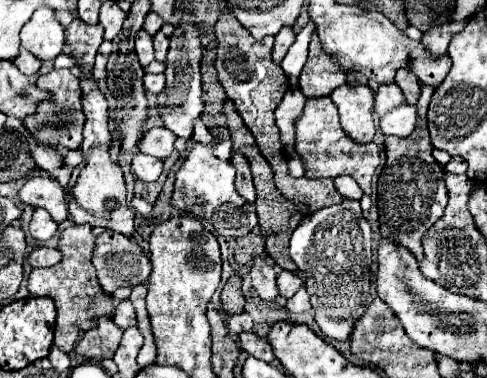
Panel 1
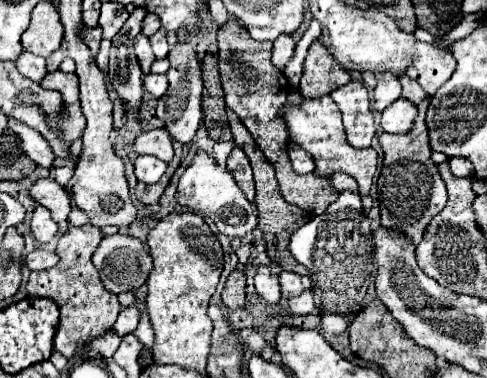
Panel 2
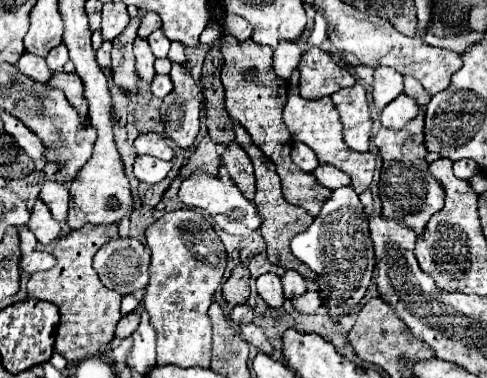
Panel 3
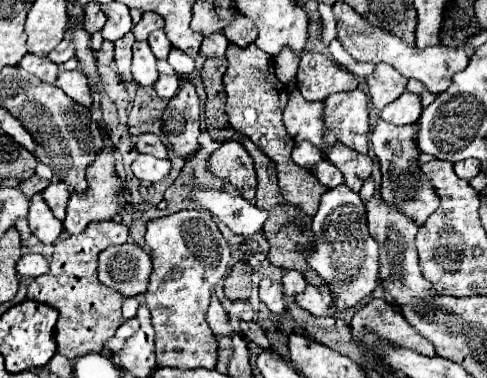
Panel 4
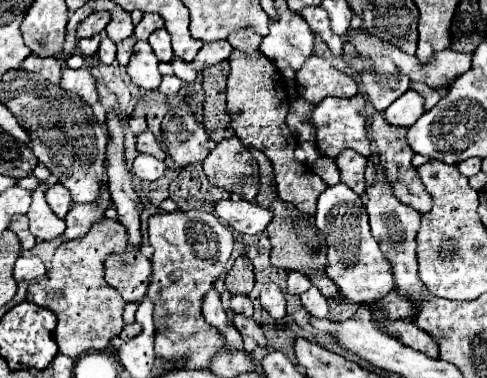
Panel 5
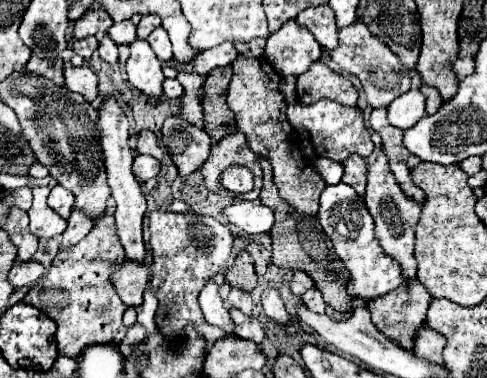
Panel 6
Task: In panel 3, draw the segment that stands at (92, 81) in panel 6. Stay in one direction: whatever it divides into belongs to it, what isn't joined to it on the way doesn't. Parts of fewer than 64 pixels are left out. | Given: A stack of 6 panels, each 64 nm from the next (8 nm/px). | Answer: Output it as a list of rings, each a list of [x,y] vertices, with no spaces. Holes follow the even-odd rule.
[[[60,72],[60,74],[54,74],[54,78],[48,82],[52,88],[60,88],[64,90],[66,98],[74,104],[74,108],[86,116],[88,114],[88,100],[84,98],[84,84],[80,80],[80,76],[76,72],[72,74],[66,74],[66,72]]]

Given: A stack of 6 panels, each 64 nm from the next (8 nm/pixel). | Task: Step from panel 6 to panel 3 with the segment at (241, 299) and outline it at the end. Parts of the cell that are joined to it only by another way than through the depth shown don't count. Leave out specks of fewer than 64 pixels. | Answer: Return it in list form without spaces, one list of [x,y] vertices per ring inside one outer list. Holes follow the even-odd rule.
[[[238,304],[234,306],[234,310],[230,312],[230,318],[238,324],[244,324],[244,322],[252,322],[252,308],[248,304]]]

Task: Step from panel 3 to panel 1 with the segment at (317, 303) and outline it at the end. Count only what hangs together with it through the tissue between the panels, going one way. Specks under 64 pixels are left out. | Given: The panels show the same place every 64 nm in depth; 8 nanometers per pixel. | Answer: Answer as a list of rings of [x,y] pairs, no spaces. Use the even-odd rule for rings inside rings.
[[[300,288],[300,292],[296,292],[296,296],[288,300],[288,310],[290,312],[308,312],[310,310],[310,296],[306,288]]]

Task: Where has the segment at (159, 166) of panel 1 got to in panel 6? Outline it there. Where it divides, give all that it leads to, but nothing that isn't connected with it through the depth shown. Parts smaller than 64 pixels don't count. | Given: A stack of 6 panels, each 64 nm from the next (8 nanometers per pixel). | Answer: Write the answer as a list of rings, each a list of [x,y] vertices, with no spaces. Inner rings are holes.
[[[136,156],[132,172],[140,182],[146,182],[150,178],[156,178],[156,174],[160,172],[160,162],[150,156]]]

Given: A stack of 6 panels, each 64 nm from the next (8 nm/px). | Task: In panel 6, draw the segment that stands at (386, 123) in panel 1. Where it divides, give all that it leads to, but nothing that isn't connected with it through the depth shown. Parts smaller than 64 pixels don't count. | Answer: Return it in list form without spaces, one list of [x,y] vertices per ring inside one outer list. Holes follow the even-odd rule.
[[[410,88],[406,94],[398,96],[396,100],[392,100],[392,104],[388,106],[388,120],[392,126],[396,128],[412,128],[422,116],[426,116],[424,104],[426,98],[418,88]]]

